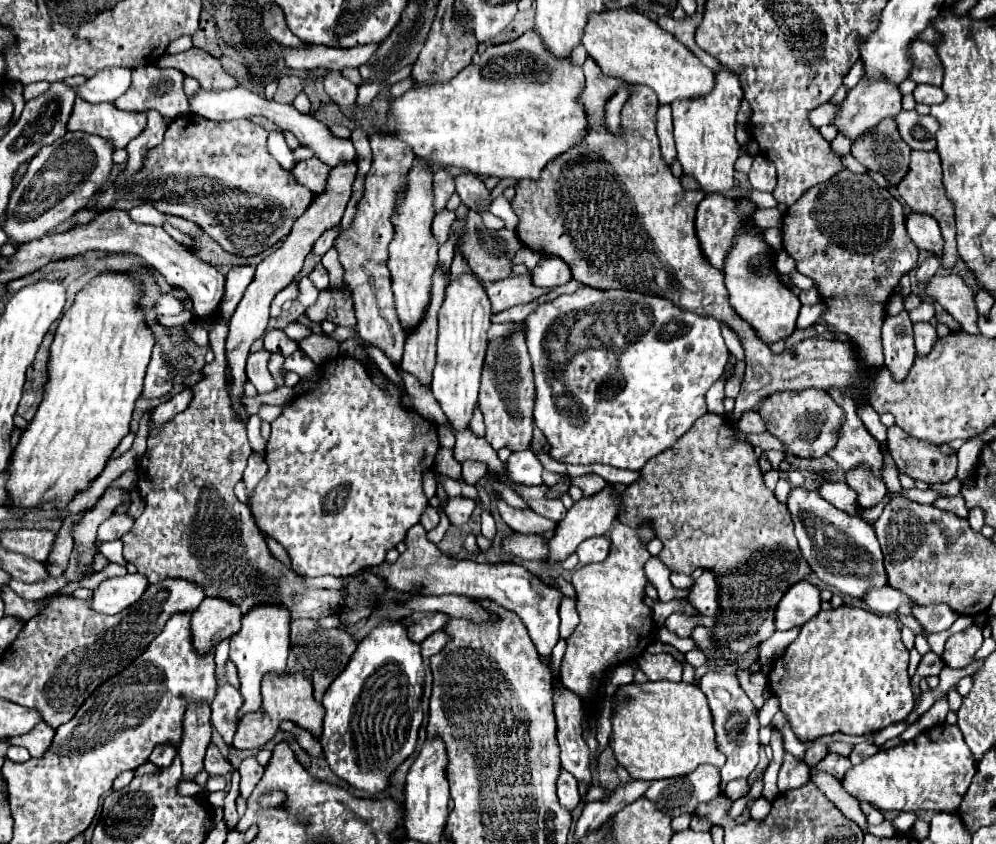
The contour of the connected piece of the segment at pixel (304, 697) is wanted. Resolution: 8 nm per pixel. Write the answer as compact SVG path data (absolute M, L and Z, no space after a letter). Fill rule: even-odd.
M302 673L296 675L266 675L262 681L262 709L256 713L244 715L244 719L238 725L238 731L234 735L232 747L236 749L262 749L268 741L274 739L274 735L280 729L282 721L292 721L298 727L312 733L314 739L322 733L322 719L324 719L324 707L312 697L312 683Z

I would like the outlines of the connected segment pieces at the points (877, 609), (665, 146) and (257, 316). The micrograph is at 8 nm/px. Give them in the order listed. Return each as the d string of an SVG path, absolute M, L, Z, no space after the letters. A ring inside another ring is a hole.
M884 585L884 587L870 587L868 589L868 595L864 595L862 599L874 613L882 613L882 615L888 615L888 613L894 613L900 603L908 603L908 605L914 605L910 597L906 597L904 593Z
M662 105L658 109L658 137L660 137L660 149L662 157L668 165L676 161L676 145L672 135L672 109L670 105Z
M348 163L348 167L332 167L330 169L328 187L320 195L316 195L312 207L308 207L308 211L304 211L304 215L294 223L290 235L284 239L284 243L256 267L254 281L248 285L238 309L234 311L234 315L230 319L230 333L228 333L228 339L226 339L226 359L230 363L230 371L232 371L234 381L232 381L232 385L228 385L228 391L230 391L230 399L232 399L232 409L240 415L242 421L248 421L246 411L240 405L240 397L244 395L244 383L246 383L244 367L246 367L246 357L250 353L250 345L264 335L268 319L270 319L268 311L270 311L272 299L276 297L278 291L282 291L300 273L306 255L312 251L314 241L326 229L340 223L340 219L344 215L344 209L346 209L346 205L350 201L350 195L352 195L352 183L356 179L356 171L358 171L356 163Z

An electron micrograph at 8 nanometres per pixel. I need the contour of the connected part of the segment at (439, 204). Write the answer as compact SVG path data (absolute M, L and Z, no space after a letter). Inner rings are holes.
M440 169L434 173L434 195L436 195L436 211L442 211L446 207L448 197L454 193L454 177Z

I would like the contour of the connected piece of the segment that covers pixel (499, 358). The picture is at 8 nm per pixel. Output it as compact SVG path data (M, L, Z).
M524 321L516 323L514 331L506 337L496 337L488 343L480 399L478 409L484 415L486 425L486 441L498 451L500 447L508 447L510 451L530 449L532 431L534 431L534 373L532 361L528 359L528 347L524 339Z

